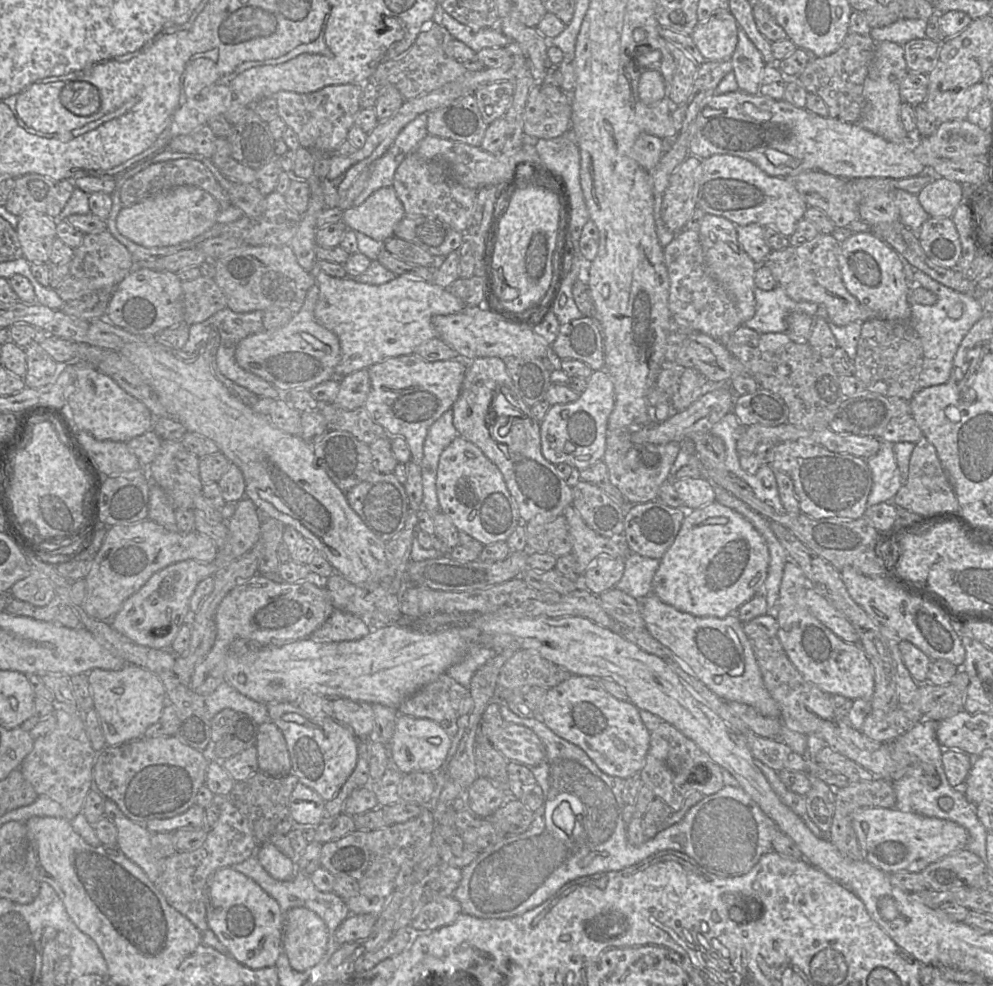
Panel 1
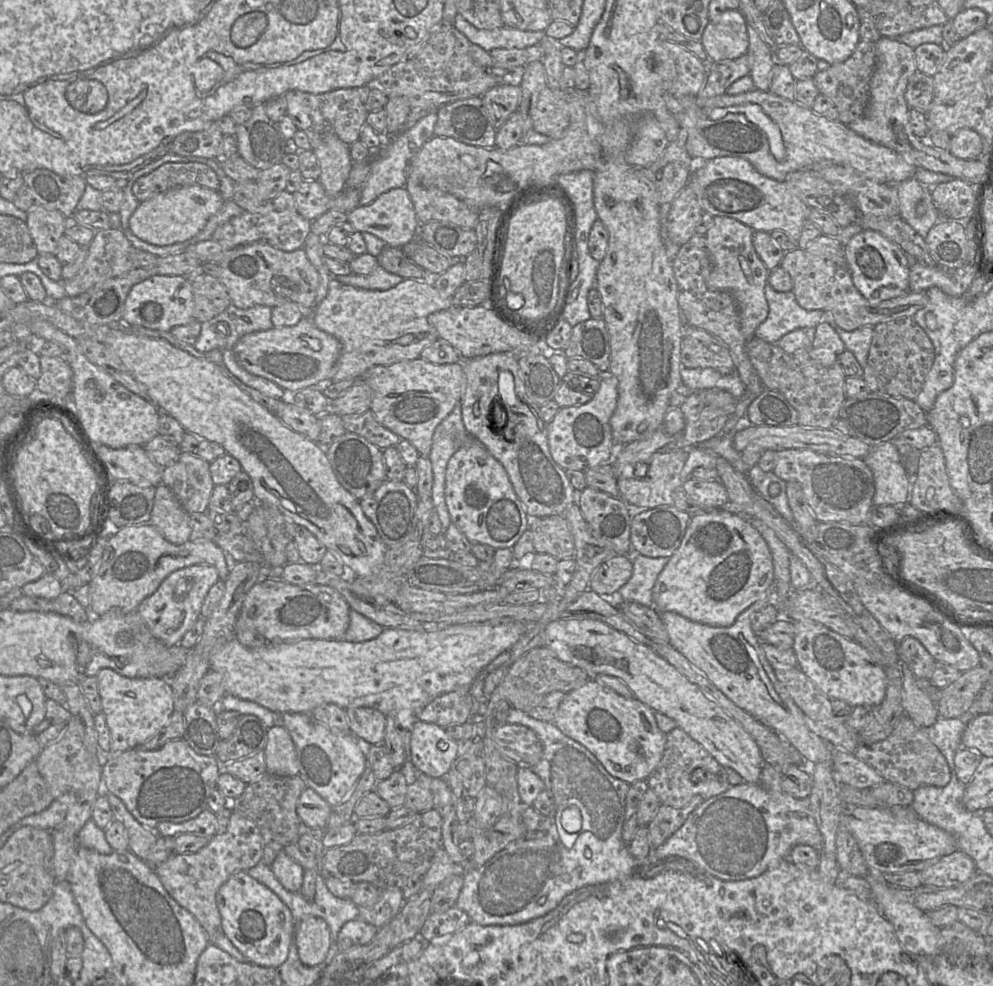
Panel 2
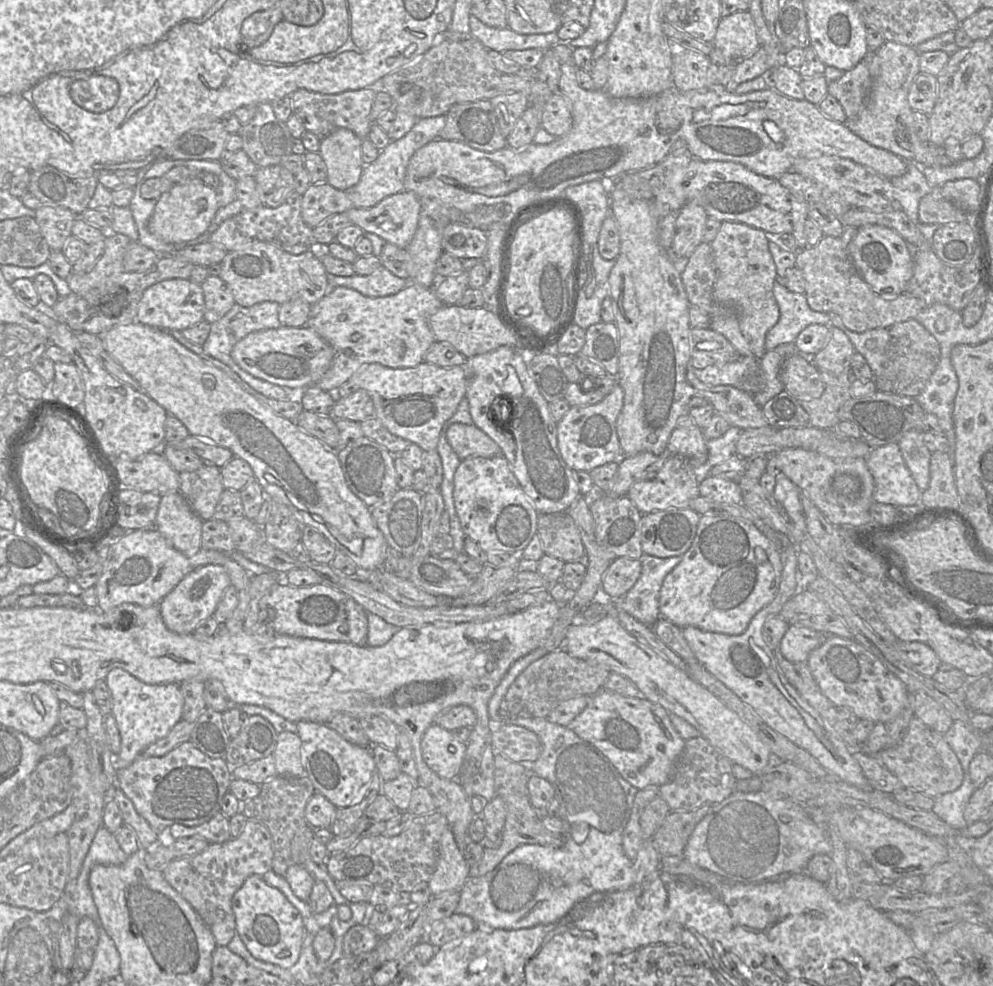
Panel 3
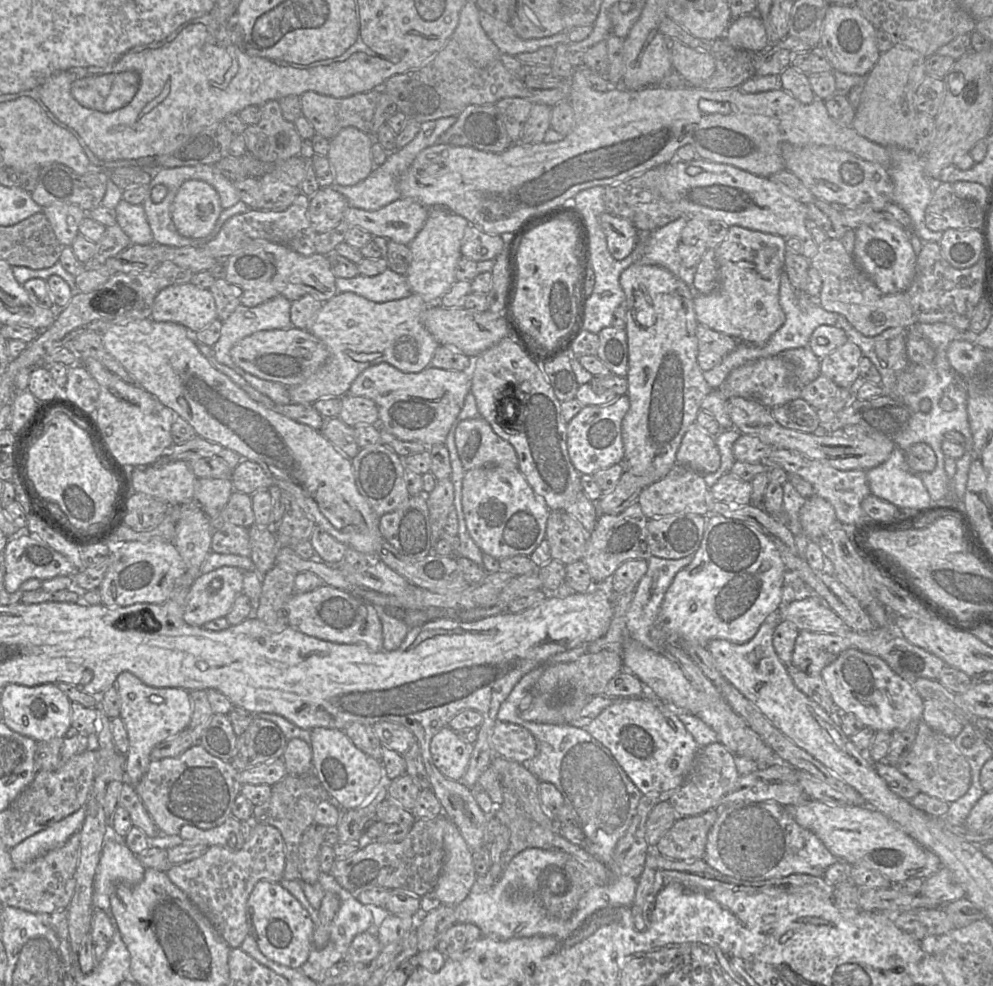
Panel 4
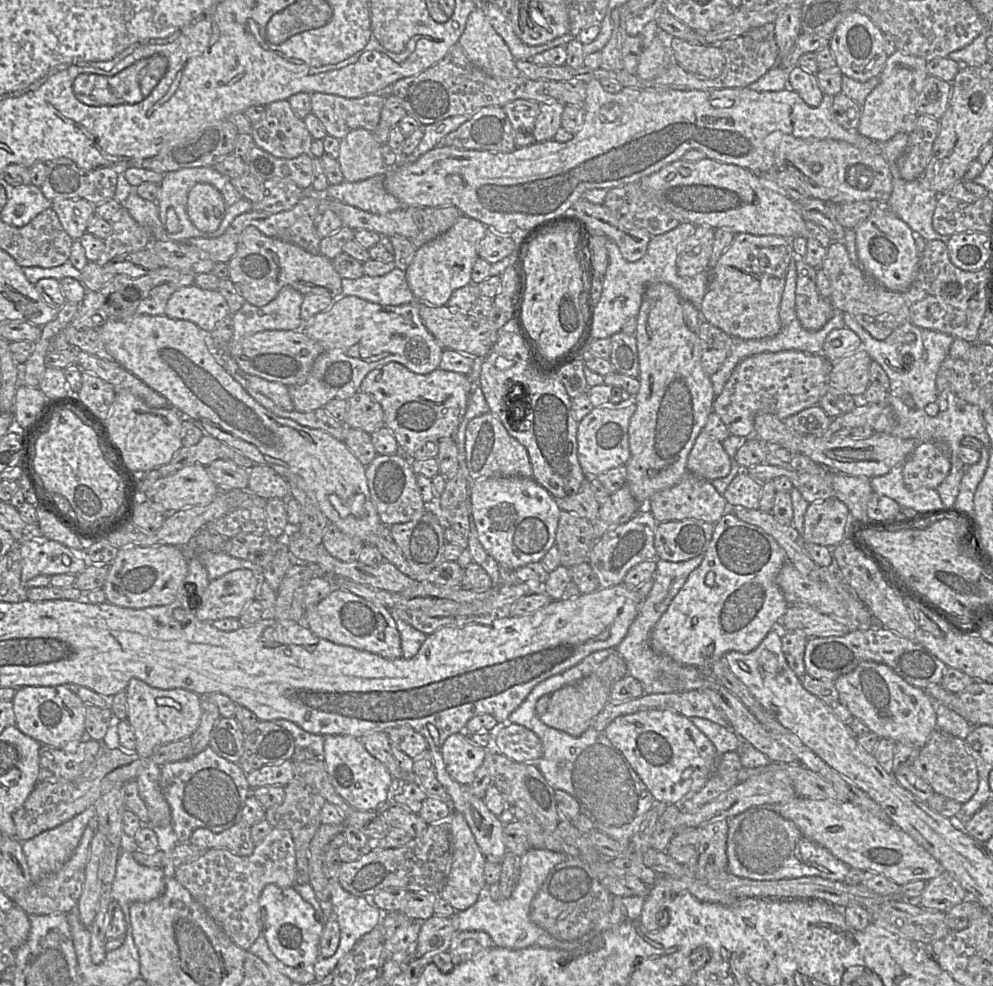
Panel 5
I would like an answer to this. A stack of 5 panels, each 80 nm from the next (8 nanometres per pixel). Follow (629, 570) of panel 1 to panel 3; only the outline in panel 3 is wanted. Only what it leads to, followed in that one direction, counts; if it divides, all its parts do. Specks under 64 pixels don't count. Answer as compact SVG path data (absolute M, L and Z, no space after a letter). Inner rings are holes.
M643 553L639 559L642 569L638 580L624 597L616 599L620 602L620 609L648 627L653 625L659 619L658 599L663 580L678 565L680 560L680 556L658 558Z

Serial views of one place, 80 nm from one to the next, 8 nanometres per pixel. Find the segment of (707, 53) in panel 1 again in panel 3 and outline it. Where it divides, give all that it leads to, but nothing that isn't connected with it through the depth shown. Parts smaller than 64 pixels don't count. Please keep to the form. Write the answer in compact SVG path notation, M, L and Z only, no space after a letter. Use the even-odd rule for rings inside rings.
M740 11L722 17L711 45L735 61L752 56L760 44L751 14Z

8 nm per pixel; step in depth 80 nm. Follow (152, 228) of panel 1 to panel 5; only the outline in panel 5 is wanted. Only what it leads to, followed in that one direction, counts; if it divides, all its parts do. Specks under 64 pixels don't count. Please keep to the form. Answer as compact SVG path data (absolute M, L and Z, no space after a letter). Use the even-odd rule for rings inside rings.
M197 183L189 191L186 211L193 225L202 232L217 230L226 205L222 194L211 184Z

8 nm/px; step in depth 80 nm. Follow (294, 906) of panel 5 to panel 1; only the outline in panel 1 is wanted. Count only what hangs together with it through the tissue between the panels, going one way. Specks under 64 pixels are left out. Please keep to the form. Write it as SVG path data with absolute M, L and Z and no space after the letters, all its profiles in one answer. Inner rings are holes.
M221 868L209 879L205 889L206 921L218 940L227 948L229 956L240 964L259 969L275 966L282 952L284 913L278 902L255 881L232 868Z

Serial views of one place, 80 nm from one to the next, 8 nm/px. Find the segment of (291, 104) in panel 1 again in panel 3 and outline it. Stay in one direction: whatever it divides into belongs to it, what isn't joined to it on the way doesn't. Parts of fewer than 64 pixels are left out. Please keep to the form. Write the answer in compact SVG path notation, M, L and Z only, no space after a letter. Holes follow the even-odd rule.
M367 87L359 90L345 91L339 94L321 94L299 89L290 95L293 115L297 116L308 132L323 139L333 131L346 128L361 140L368 137L371 121L371 109L378 87Z

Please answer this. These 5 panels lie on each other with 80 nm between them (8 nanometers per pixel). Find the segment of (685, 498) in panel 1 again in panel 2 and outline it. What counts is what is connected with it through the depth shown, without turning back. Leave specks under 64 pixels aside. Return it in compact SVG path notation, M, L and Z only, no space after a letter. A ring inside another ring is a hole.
M687 479L681 489L692 501L703 508L722 509L725 504L729 503L727 491L718 480Z

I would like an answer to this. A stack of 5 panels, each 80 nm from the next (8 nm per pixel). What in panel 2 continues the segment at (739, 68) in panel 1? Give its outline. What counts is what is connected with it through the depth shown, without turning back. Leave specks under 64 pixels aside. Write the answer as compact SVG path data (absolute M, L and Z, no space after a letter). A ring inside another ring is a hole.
M747 25L749 46L746 55L750 59L750 73L755 89L768 91L772 80L772 68L778 64L768 45L755 29Z

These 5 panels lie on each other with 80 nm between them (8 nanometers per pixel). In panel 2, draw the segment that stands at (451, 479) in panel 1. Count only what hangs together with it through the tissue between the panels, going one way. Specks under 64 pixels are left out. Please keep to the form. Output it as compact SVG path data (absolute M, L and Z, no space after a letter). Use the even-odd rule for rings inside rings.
M468 442L448 461L445 502L453 524L471 543L510 548L528 529L528 515L502 464L479 442Z

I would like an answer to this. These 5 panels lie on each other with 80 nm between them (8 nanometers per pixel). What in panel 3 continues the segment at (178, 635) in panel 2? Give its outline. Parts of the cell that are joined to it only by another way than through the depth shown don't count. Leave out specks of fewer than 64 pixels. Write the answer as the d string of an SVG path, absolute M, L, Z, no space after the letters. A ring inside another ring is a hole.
M207 564L191 571L158 605L165 625L177 634L194 633L201 622L213 616L224 591L230 585L229 575L221 565Z

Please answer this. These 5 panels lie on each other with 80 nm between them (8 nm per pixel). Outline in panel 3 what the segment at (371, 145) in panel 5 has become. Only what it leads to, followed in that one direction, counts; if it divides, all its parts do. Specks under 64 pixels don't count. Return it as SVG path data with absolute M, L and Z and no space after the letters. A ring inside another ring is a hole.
M340 128L321 139L319 154L327 167L327 181L334 188L347 191L361 178L364 164L362 140L351 130Z

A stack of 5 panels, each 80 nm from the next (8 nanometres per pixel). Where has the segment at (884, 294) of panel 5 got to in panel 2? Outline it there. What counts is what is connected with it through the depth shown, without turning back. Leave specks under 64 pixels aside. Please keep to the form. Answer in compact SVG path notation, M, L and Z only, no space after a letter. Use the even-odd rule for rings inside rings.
M821 234L806 248L795 248L786 252L779 267L790 275L793 281L792 292L802 308L830 312L836 325L847 331L912 317L929 302L926 291L908 291L902 296L881 302L867 300L853 284L845 259L844 246L835 237Z

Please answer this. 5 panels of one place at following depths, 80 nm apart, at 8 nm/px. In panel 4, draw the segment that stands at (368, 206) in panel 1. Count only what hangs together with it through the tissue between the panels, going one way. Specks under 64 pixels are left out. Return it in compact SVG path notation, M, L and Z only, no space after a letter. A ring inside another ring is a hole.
M402 197L375 211L349 206L343 220L352 227L362 228L372 236L409 245L423 228L428 209L413 199Z

